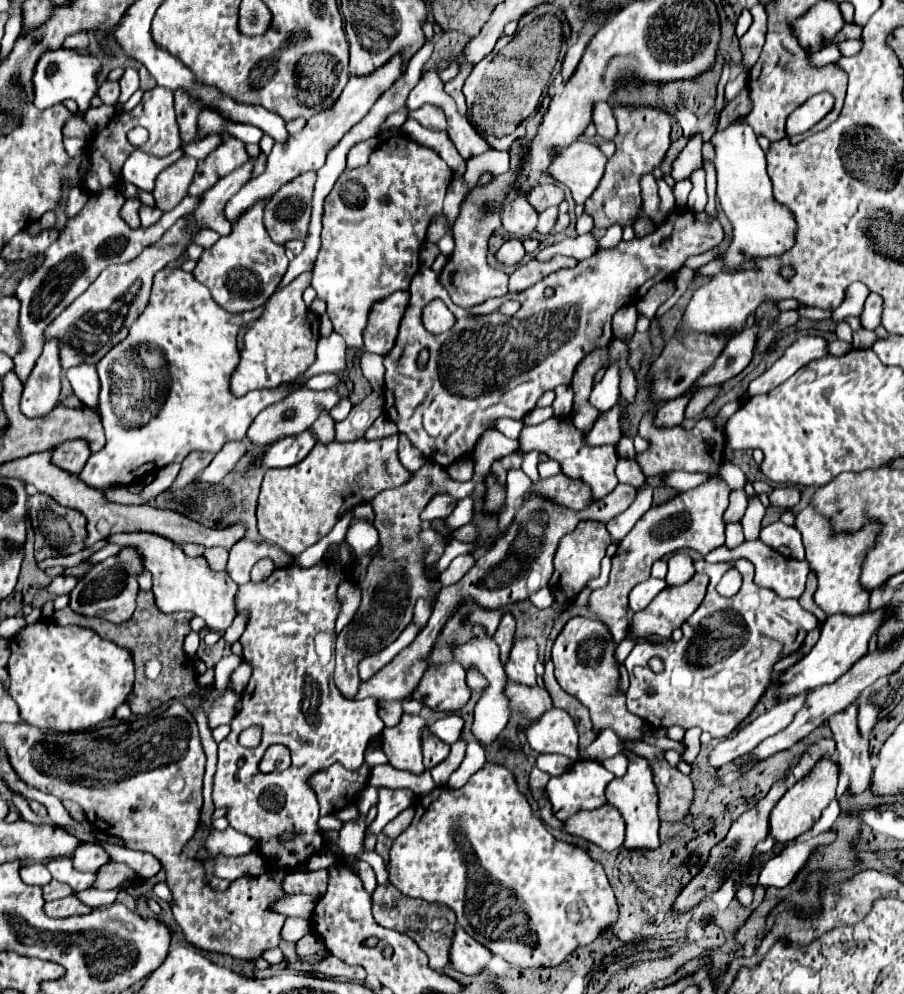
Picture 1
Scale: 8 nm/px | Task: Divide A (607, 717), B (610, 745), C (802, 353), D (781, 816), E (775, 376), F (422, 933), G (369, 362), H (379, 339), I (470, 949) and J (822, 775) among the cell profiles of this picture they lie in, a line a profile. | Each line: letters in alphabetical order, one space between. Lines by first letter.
A
B
C E
D J
F
G
H
I

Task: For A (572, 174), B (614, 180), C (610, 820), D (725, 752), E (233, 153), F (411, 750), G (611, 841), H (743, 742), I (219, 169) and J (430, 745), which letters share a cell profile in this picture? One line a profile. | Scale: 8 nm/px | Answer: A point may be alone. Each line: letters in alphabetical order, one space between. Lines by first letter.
A
B
C G
D H
E I
F
J

